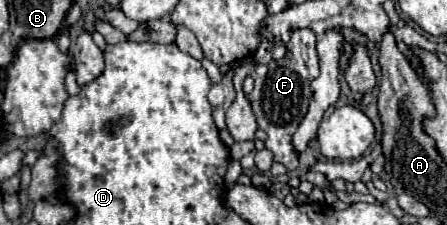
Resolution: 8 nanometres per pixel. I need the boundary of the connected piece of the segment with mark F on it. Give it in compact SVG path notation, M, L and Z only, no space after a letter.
M297 29L297 33L291 33L289 49L293 53L291 59L279 59L279 61L271 61L267 65L255 67L255 71L251 75L255 81L255 89L247 97L249 97L249 103L257 117L259 129L263 129L267 133L265 147L275 155L275 161L283 163L291 171L291 169L297 169L297 165L299 165L297 151L293 149L291 137L307 113L307 105L309 105L309 97L311 97L311 81L319 77L315 33L311 29Z

